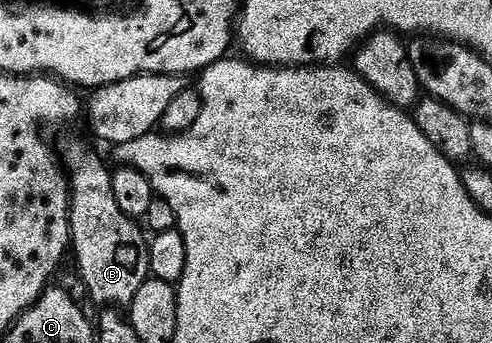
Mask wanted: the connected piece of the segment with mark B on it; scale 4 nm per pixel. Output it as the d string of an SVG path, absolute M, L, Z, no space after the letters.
M71 138L61 150L61 161L71 184L71 245L79 274L91 298L103 308L130 307L133 296L151 274L149 238L136 219L125 216L113 196L112 171L103 158L79 138Z

